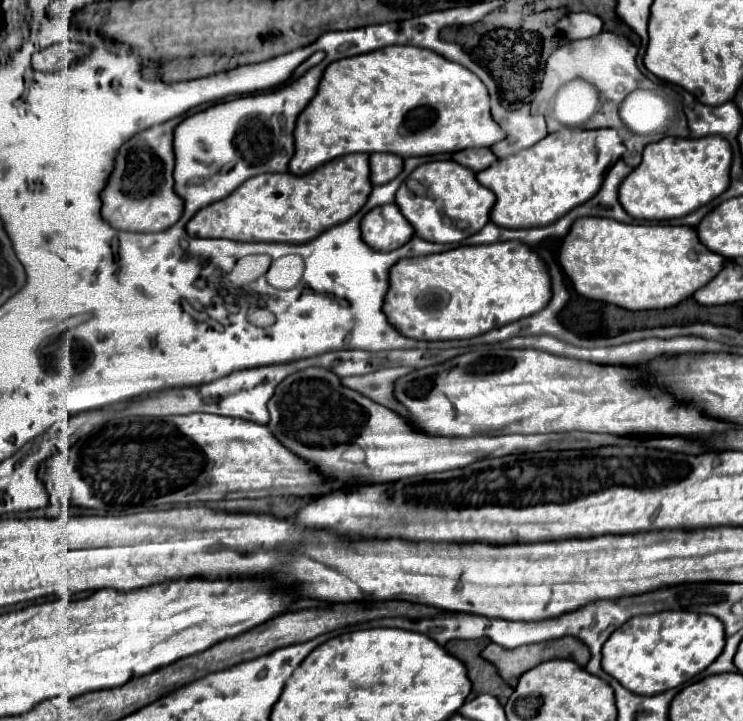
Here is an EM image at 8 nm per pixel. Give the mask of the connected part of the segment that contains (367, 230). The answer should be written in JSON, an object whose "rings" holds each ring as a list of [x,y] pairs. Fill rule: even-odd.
{"rings":[[[383,204],[367,212],[361,220],[361,238],[375,250],[391,252],[413,236],[413,228],[403,220],[397,204]]]}

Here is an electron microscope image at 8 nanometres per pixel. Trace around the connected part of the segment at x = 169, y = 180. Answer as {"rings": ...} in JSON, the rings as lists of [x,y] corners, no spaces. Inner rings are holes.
{"rings":[[[181,118],[167,120],[167,124],[157,124],[147,130],[141,130],[139,134],[131,136],[119,148],[119,154],[115,158],[115,168],[111,170],[111,176],[107,180],[107,186],[101,192],[101,216],[111,222],[117,230],[129,230],[129,232],[161,232],[173,226],[181,214],[183,214],[183,200],[173,192],[173,128],[181,122]]]}

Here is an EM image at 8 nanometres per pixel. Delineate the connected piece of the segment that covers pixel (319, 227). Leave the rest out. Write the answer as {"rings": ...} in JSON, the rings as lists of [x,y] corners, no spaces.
{"rings":[[[339,156],[309,174],[259,174],[245,180],[227,198],[201,208],[185,226],[189,236],[229,238],[235,242],[291,242],[317,238],[327,228],[349,220],[367,202],[373,184],[369,180],[369,156]]]}

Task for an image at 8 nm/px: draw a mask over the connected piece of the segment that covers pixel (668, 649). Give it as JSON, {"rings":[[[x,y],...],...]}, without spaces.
{"rings":[[[669,610],[635,616],[617,628],[603,644],[603,670],[633,694],[653,696],[677,688],[701,674],[723,652],[723,624],[709,614]]]}

